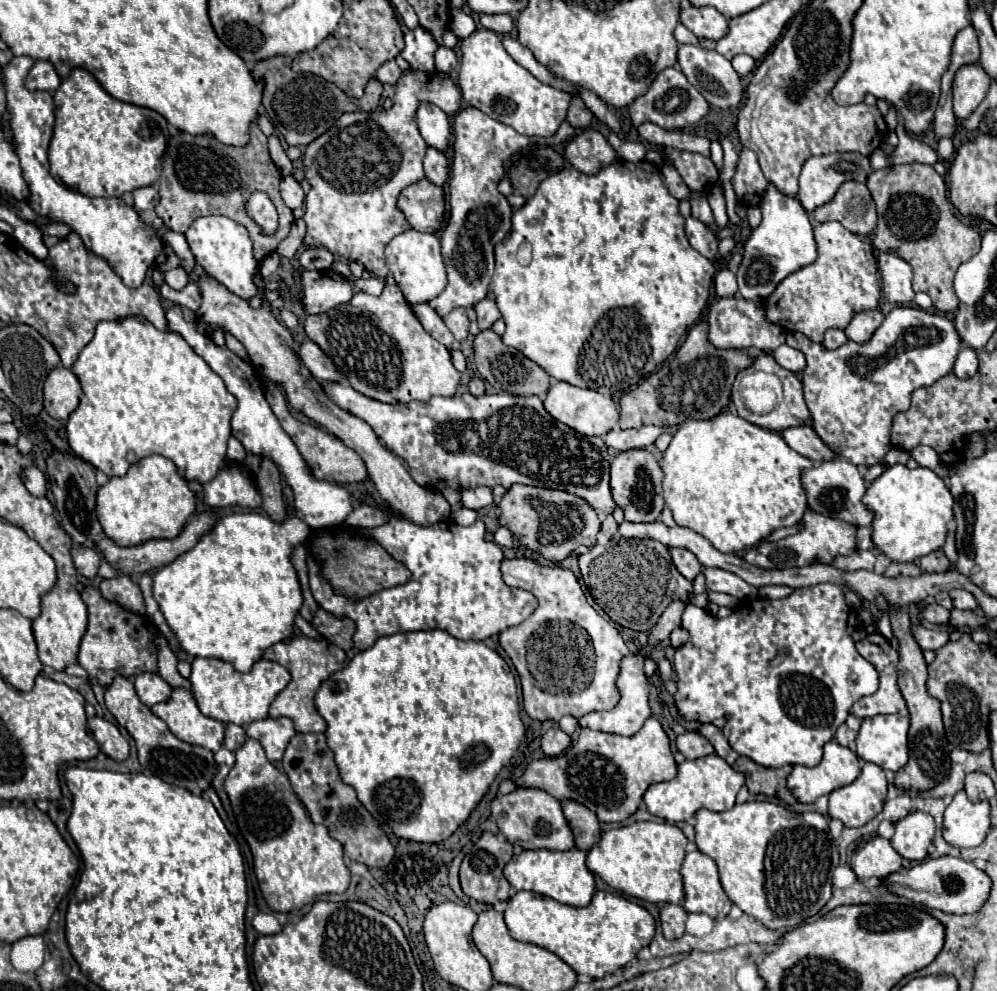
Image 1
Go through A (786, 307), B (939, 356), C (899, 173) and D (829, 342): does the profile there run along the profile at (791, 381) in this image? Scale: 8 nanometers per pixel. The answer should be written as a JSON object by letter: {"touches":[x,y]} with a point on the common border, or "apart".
{"A":"apart","B":{"touches":[804,399]},"C":"apart","D":"apart"}

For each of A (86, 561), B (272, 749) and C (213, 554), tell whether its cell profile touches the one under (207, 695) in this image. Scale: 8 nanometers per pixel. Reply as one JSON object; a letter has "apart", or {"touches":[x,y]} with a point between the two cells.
{"A":"apart","B":{"touches":[256,720]},"C":{"touches":[228,663]}}

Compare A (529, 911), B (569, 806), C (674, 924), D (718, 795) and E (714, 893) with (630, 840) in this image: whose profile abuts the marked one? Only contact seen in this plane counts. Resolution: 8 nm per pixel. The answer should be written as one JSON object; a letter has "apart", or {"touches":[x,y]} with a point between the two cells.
{"A":{"touches":[620,894]},"B":{"touches":[594,843]},"C":{"touches":[670,903]},"D":{"touches":[669,822]},"E":{"touches":[681,877]}}

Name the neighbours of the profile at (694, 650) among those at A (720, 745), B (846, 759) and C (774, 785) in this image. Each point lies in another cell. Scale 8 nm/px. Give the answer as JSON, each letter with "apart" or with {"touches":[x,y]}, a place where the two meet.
{"A":{"touches":[727,740]},"B":{"touches":[819,760]},"C":{"touches":[764,765]}}

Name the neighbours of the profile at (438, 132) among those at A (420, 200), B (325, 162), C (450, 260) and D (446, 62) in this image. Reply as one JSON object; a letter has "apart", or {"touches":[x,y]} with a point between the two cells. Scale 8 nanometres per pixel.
{"A":"apart","B":{"touches":[417,122]},"C":{"touches":[452,133]},"D":"apart"}

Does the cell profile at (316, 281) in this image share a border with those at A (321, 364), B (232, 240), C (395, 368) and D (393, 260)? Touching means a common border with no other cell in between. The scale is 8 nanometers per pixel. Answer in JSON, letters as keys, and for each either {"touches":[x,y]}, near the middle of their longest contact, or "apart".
{"A":"apart","B":"apart","C":{"touches":[333,308]},"D":"apart"}

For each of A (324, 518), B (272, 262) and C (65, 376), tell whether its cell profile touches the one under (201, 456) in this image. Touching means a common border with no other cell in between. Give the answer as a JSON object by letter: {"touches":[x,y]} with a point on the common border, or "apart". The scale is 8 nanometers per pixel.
{"A":{"touches":[213,371]},"B":"apart","C":{"touches":[80,395]}}

